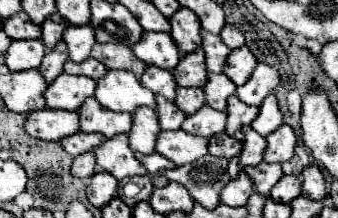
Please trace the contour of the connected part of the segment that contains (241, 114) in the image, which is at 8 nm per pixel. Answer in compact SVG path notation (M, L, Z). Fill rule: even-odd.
M229 96L227 98L227 126L225 126L225 132L241 142L243 140L241 138L241 126L251 124L253 118L257 118L257 114L259 114L259 108L243 104L237 96Z

